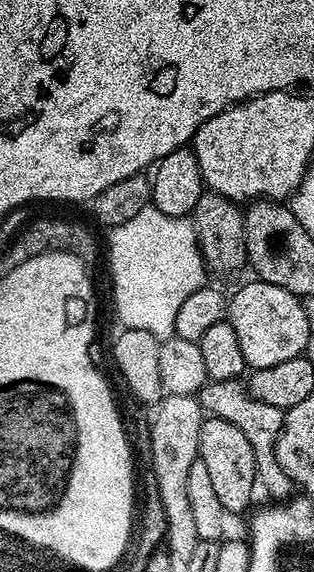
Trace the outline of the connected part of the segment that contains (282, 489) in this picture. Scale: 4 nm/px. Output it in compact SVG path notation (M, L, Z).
M244 380L236 381L209 381L204 385L199 394L201 408L206 414L223 419L227 423L235 423L243 435L247 435L247 443L251 443L251 451L255 451L255 463L257 464L257 479L260 488L265 488L266 498L274 502L282 502L294 496L295 484L287 471L279 463L276 457L277 437L284 426L286 410L279 407L271 407L271 403L263 403L255 399L247 391Z

